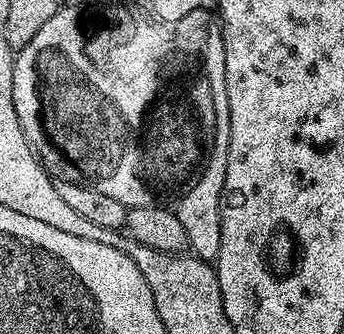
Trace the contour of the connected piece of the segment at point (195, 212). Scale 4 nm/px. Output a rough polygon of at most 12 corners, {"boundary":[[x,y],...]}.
{"boundary":[[225,72],[213,74],[215,143],[174,207],[194,257],[214,263],[229,152]]}

